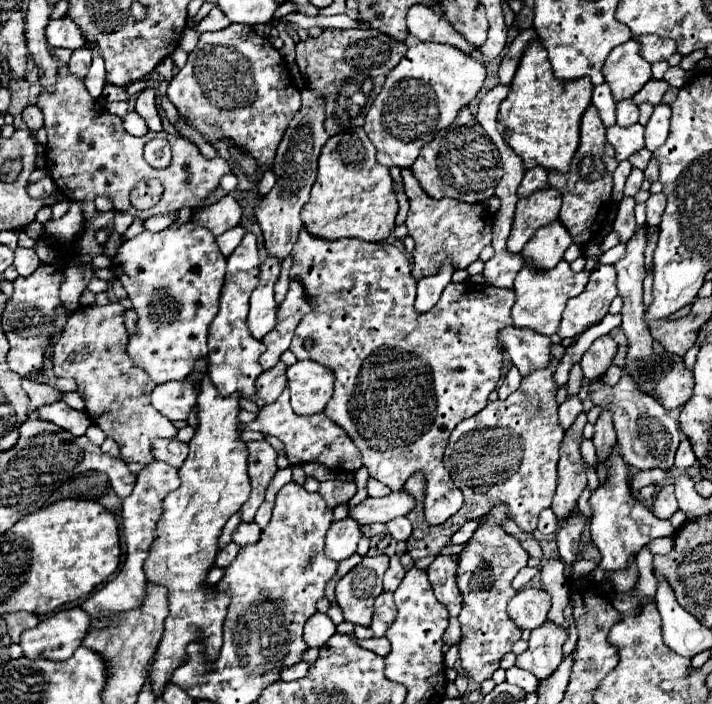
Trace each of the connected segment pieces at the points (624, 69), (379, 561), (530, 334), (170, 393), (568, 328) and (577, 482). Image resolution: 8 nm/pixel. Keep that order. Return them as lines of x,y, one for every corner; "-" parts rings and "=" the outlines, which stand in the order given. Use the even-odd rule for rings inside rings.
629,39
621,47
615,47
603,65
603,77
605,77
605,83
611,87
611,93
617,103
623,99
631,99
651,79
651,65
645,59
641,59
639,43
=
363,557
363,561
353,567
335,589
337,603
343,609
345,621
361,627
369,627
373,617
373,603
377,595
383,593
383,573
387,571
389,557
=
509,327
501,331
499,341
503,343
505,353
511,357
513,365
519,369
521,377
525,377
529,371
535,371
537,367
547,367
553,361
551,337
537,335
535,331
=
171,381
153,389
151,403
159,413
163,413
171,421
187,419
189,411
197,405
199,391
199,381
=
595,265
585,291
569,299
565,307
559,327
561,337
579,337
609,313
609,305
617,297
615,277
613,265
=
581,413
577,421
571,425
571,429
565,431
563,443
561,443
561,459
559,459
559,481
557,481
557,493
553,497
553,513
559,521
565,521
575,509
579,495
587,487
587,473
585,463
581,457
581,441
583,441
583,427
587,423
587,415

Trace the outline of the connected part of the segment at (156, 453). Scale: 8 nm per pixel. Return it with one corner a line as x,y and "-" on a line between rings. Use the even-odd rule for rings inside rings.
157,439
157,441
153,441
153,457
157,461
165,461
177,469
187,459
187,453
189,453
187,443
181,443
179,439

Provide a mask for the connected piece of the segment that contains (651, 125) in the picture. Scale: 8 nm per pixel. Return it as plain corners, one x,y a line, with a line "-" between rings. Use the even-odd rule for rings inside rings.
657,105
655,107
655,113
651,115
649,123
645,125
645,141
647,141
649,151
659,149
667,141
669,117
671,117
671,107
669,105

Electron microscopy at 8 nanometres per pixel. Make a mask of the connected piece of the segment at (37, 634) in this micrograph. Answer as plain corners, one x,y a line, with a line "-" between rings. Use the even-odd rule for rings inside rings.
81,607
63,609
25,631
19,645
27,659
65,661
85,639
89,623
89,615

